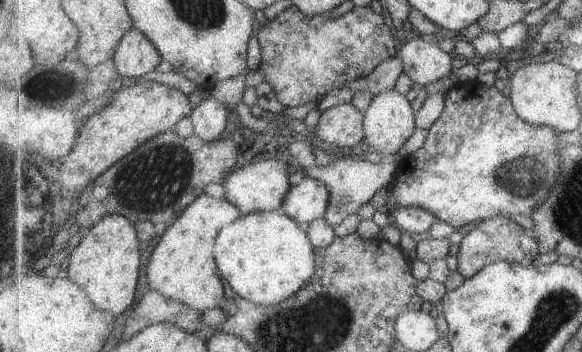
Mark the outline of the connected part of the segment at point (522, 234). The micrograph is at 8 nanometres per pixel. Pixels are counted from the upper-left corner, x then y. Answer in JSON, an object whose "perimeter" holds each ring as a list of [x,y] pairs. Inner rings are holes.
{"perimeter":[[[508,216],[491,217],[479,222],[477,228],[465,235],[460,242],[461,248],[456,255],[458,272],[467,280],[473,278],[480,270],[484,270],[486,266],[502,260],[531,266],[540,253],[537,240],[531,232]]]}

